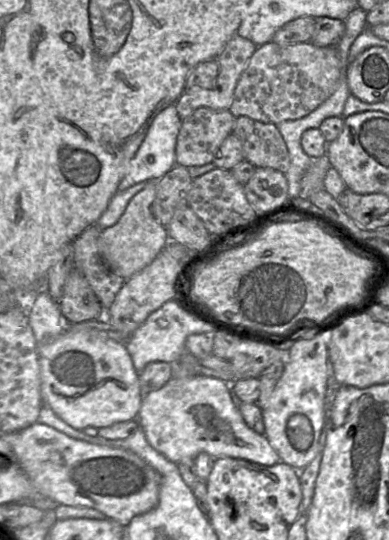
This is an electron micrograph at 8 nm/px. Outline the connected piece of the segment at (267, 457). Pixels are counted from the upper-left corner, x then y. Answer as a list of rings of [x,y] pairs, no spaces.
[[[201,375],[171,378],[160,389],[144,395],[137,420],[149,444],[174,463],[178,463],[183,458],[194,459],[201,452],[206,452],[215,459],[231,457],[266,466],[281,461],[265,434],[258,434],[246,424],[227,384],[219,378]]]

